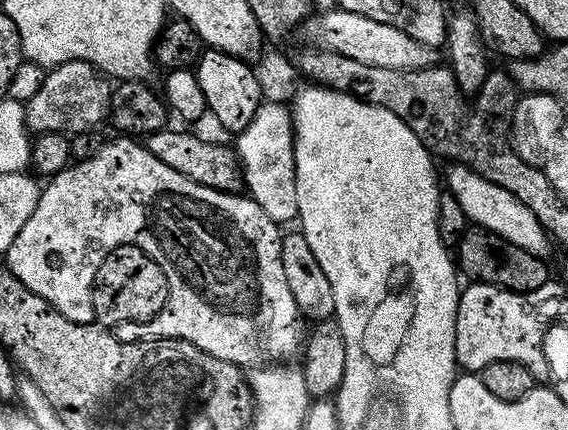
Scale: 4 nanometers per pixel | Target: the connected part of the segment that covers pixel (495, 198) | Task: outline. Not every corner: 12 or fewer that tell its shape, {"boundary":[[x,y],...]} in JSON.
{"boundary":[[451,165],[446,190],[468,220],[546,256],[547,230],[509,189]]}

